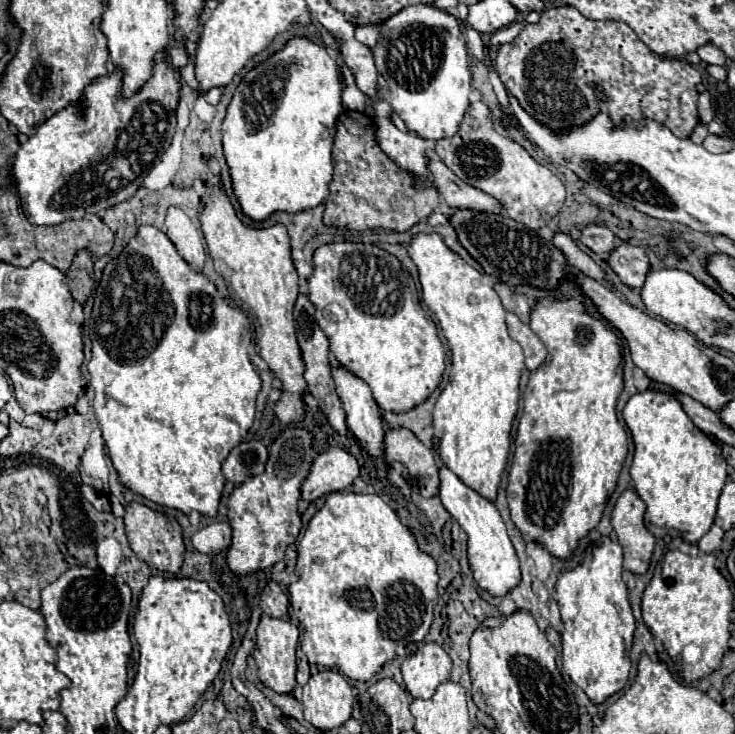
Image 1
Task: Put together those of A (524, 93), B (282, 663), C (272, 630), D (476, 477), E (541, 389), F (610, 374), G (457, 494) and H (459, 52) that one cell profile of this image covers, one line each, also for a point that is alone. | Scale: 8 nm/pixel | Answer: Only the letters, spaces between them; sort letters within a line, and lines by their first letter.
A
B C
D
E F
G
H

